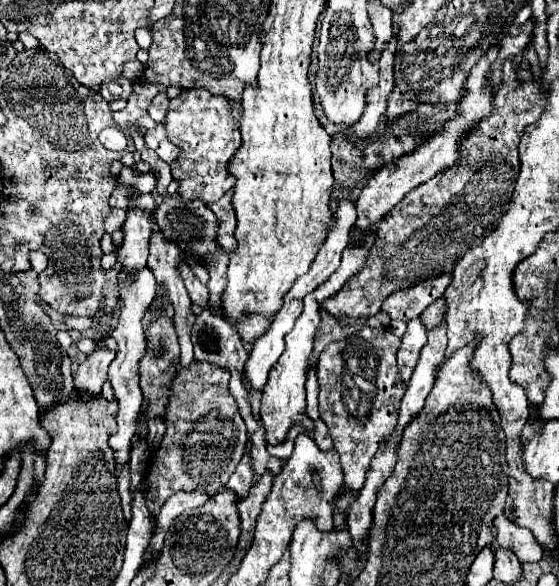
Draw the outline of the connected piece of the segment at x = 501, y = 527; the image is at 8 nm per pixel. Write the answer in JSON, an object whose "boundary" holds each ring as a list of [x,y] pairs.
{"boundary":[[[503,514],[493,520],[493,526],[497,528],[495,542],[503,548],[513,550],[521,562],[539,562],[541,560],[543,548],[537,546],[537,540],[533,538],[533,534],[529,530],[515,526]]]}

